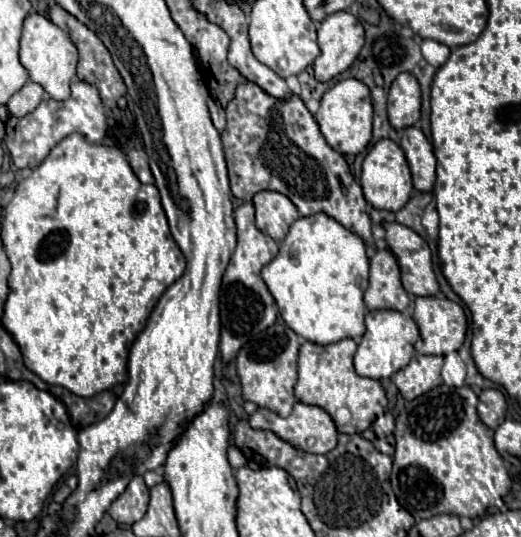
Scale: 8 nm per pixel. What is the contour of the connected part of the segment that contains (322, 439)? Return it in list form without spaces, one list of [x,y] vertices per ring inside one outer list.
[[[300,401],[294,403],[294,409],[288,417],[280,417],[278,413],[274,413],[270,409],[258,409],[254,415],[250,415],[250,425],[254,429],[270,429],[278,437],[282,437],[284,441],[296,445],[298,449],[308,451],[308,453],[316,453],[316,455],[332,451],[338,443],[338,429],[336,429],[332,417],[324,409],[314,407],[314,405],[306,405]]]

